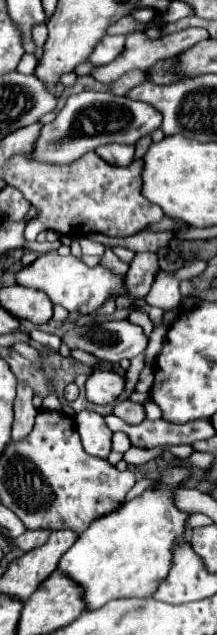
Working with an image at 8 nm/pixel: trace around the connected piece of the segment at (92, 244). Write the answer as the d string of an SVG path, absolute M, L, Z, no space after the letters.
M81 236L79 242L80 245L82 245L82 253L84 253L86 257L102 257L104 251L106 251L104 245L100 245L100 243L95 241L90 241L86 236Z

